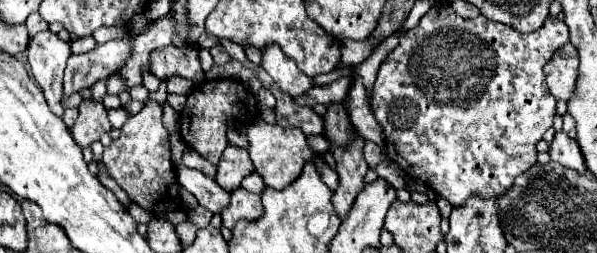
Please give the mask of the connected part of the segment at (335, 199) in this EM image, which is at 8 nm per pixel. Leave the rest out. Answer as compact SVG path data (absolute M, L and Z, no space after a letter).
M358 136L350 148L336 148L336 146L330 148L338 166L338 176L340 176L340 186L332 196L332 206L338 212L340 220L348 216L358 192L364 186L368 164L364 160L362 146L364 146L364 138Z

